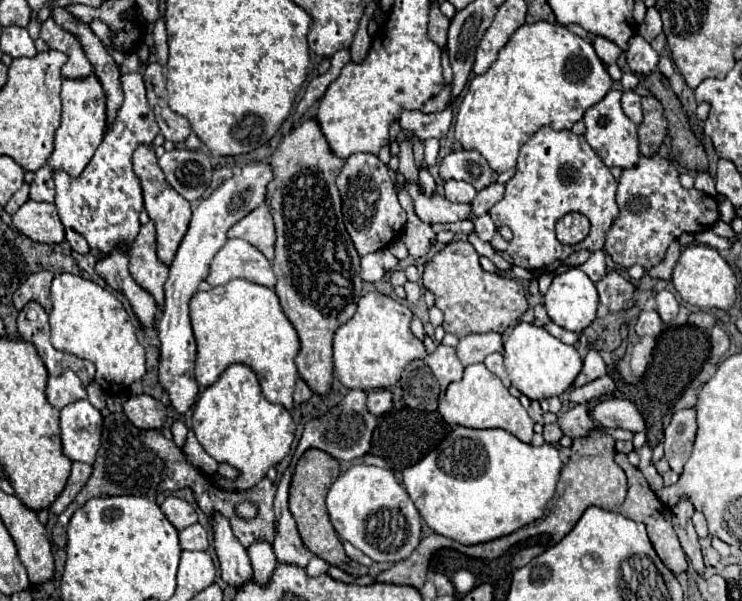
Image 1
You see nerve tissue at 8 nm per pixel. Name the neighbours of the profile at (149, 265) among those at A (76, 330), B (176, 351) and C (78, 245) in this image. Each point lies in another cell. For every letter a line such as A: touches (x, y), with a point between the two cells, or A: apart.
A: apart
B: touches (163, 289)
C: apart

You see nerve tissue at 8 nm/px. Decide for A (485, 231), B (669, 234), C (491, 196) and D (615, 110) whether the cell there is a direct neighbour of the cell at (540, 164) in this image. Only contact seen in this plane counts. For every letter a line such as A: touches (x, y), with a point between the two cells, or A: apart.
A: touches (494, 225)
B: touches (616, 218)
C: touches (499, 199)
D: touches (595, 153)

